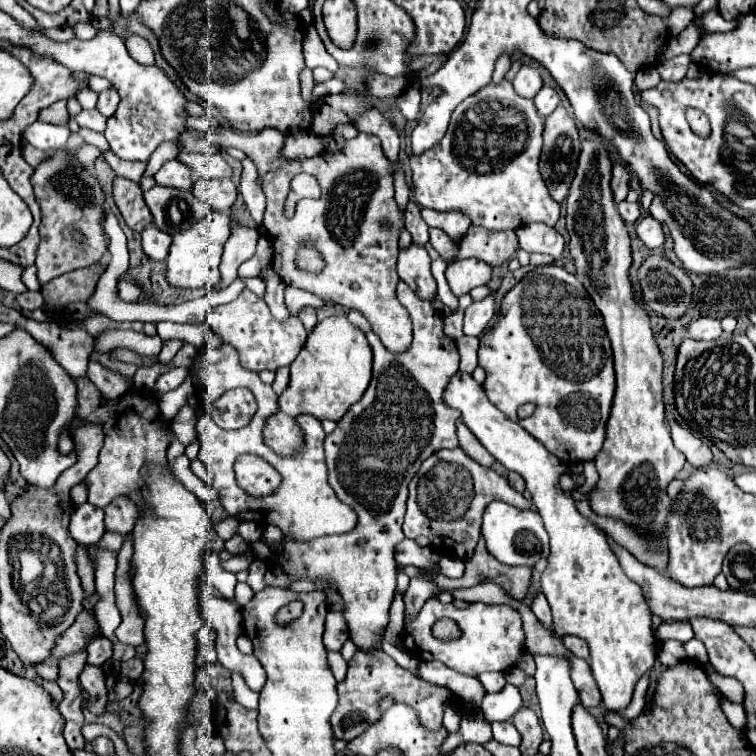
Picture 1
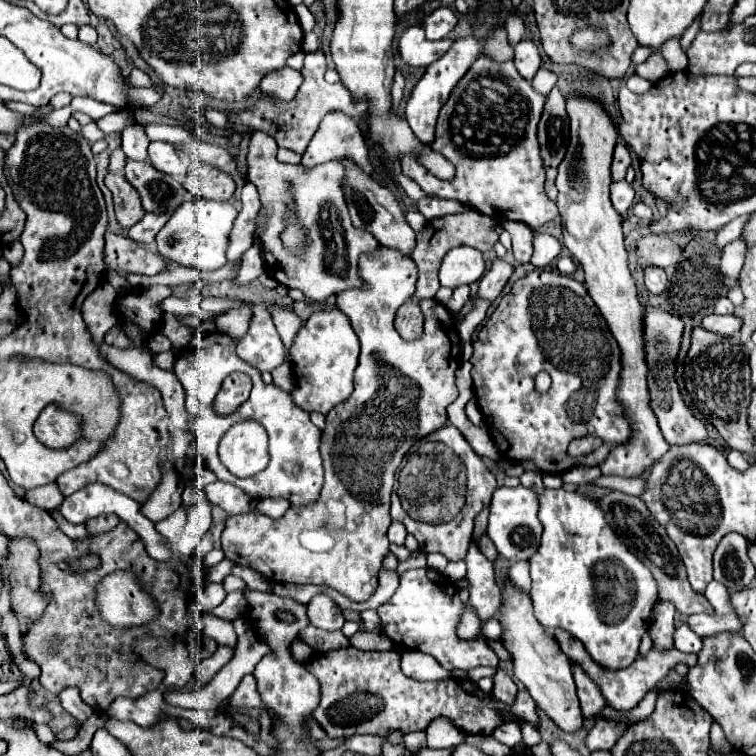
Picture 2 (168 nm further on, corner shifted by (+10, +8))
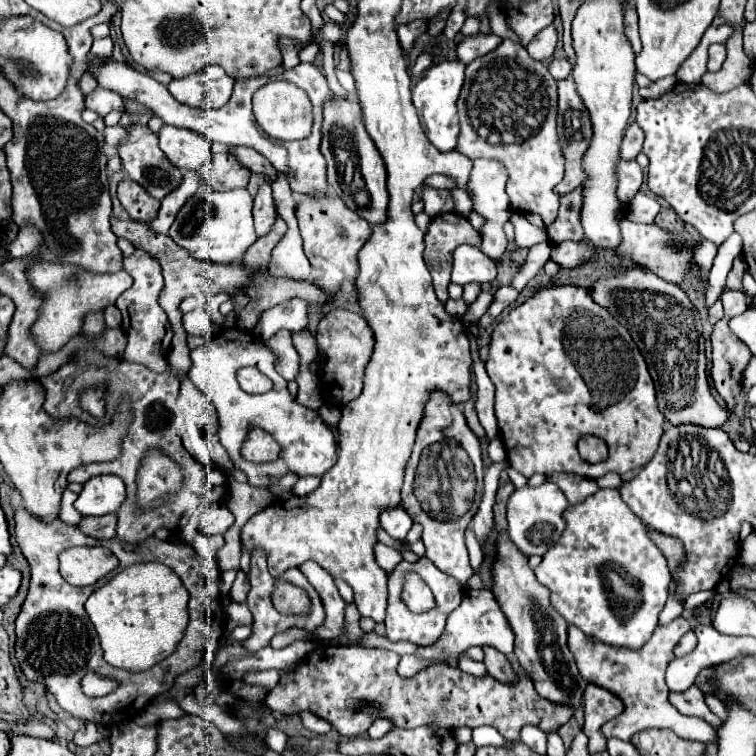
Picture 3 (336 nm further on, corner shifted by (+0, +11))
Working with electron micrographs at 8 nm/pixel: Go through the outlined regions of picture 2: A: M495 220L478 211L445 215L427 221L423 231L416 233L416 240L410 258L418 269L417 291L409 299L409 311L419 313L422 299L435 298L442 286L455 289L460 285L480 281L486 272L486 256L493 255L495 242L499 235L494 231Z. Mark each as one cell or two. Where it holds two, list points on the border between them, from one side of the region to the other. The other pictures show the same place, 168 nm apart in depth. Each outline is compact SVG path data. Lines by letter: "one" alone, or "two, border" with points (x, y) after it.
A: two, border (485, 256), (469, 245), (452, 248), (439, 266), (437, 278), (442, 285)

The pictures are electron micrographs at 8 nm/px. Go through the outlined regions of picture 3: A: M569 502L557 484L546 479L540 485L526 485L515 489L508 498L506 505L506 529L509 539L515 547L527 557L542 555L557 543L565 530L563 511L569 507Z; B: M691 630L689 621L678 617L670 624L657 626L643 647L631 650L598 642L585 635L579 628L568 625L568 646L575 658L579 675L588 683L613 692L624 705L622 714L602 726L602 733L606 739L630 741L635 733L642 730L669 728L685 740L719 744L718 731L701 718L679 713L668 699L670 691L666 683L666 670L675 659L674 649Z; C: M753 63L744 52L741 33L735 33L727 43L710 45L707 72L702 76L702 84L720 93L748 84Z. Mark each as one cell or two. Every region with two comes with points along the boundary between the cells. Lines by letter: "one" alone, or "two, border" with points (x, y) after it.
A: one
B: one
C: two, border (725, 43), (726, 56), (722, 66), (714, 72), (707, 71)

